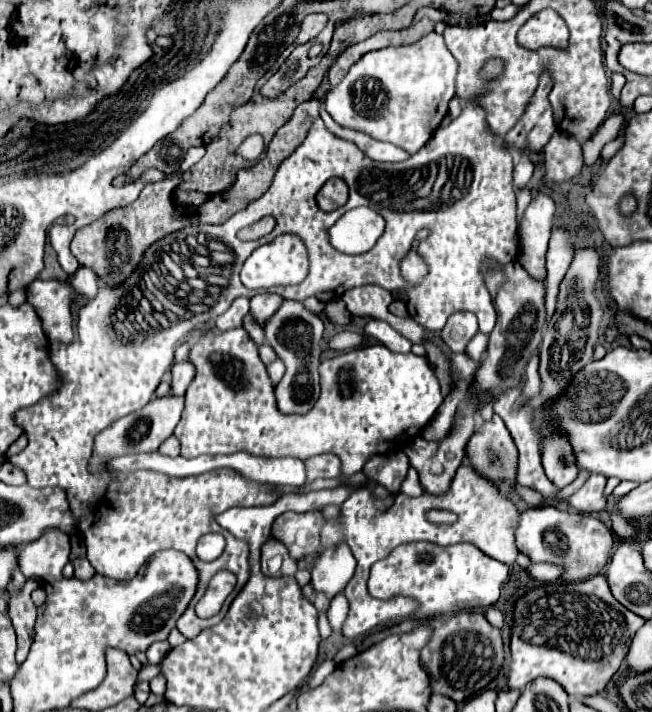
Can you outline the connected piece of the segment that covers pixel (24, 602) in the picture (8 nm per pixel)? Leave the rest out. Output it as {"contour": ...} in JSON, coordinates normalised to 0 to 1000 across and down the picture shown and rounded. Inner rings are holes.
{"contour":[[[41,813],[38,824],[32,827],[32,833],[17,833],[17,844],[14,844],[14,867],[20,872],[23,889],[26,889],[26,934],[32,934],[44,917],[48,900],[51,900],[51,881],[54,881],[54,869],[57,869],[57,853],[48,844],[48,830],[60,824],[57,813]]]}

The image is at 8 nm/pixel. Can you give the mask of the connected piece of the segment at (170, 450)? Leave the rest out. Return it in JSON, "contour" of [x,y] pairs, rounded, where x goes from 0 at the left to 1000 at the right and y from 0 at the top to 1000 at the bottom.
{"contour":[[[262,611],[247,628],[244,628],[244,636],[250,636],[250,639],[256,639],[256,642],[275,642],[275,619]]]}

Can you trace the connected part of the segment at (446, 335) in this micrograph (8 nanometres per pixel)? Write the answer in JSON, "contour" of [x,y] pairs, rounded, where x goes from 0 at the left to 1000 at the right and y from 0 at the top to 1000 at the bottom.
{"contour":[[[698,440],[683,454],[683,462],[676,462],[673,473],[689,493],[710,496],[732,465],[732,445],[725,445],[725,440]]]}

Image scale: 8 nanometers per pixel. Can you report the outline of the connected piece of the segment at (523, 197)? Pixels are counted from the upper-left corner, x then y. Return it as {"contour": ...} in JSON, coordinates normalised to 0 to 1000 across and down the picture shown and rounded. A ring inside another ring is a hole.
{"contour":[[[799,265],[793,271],[793,313],[799,313],[799,305],[802,305],[802,296],[808,294],[808,288],[814,285],[814,274],[811,274],[811,265]]]}

